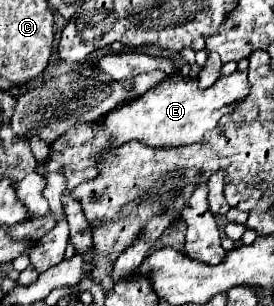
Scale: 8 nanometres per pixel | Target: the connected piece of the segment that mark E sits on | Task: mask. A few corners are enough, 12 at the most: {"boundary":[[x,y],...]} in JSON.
{"boundary":[[247,72],[199,90],[165,84],[111,110],[93,158],[111,146],[201,142],[249,94]]}

